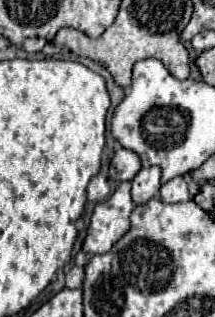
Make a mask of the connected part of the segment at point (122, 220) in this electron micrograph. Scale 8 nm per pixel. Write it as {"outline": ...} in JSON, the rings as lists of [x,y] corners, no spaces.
{"outline":[[[120,183],[120,187],[106,201],[100,201],[94,207],[82,251],[90,255],[108,253],[114,241],[118,241],[118,237],[130,229],[132,209],[134,205],[130,199],[130,183]]]}

